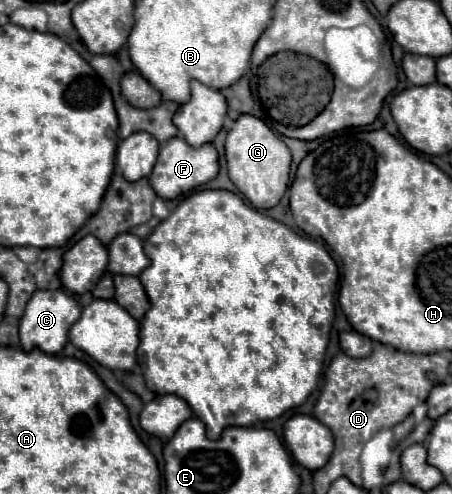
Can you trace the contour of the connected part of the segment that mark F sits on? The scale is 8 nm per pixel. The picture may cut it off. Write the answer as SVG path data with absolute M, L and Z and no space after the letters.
M173 137L167 143L163 143L161 151L159 151L159 159L153 167L153 173L149 175L149 183L153 185L155 193L161 199L175 199L179 196L193 191L199 185L211 181L219 171L219 159L217 159L217 151L211 143L205 143L201 147L191 147L185 143L183 137Z

